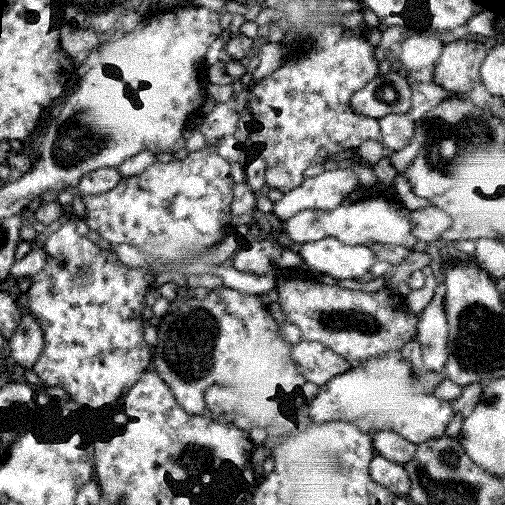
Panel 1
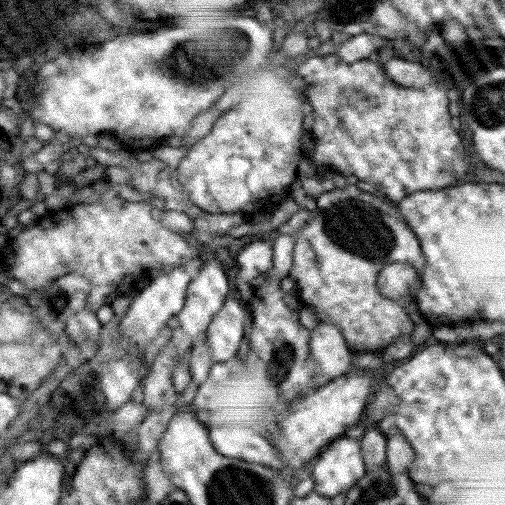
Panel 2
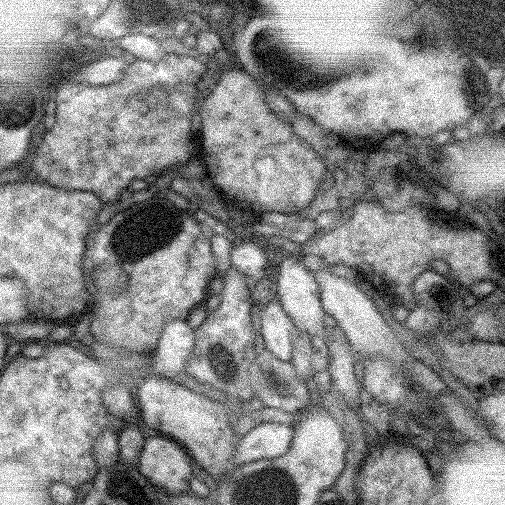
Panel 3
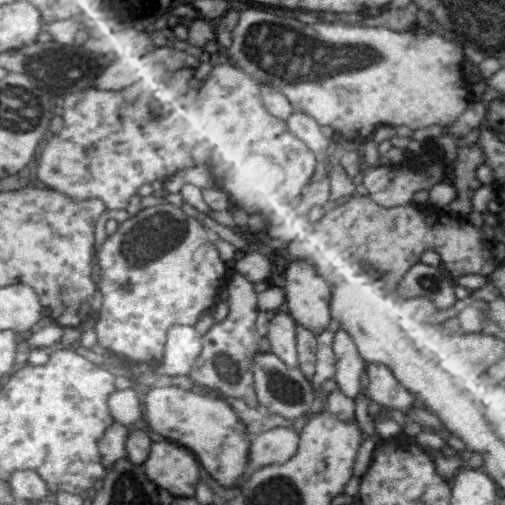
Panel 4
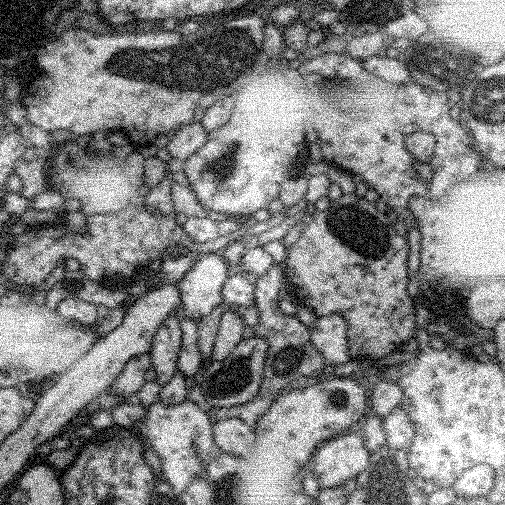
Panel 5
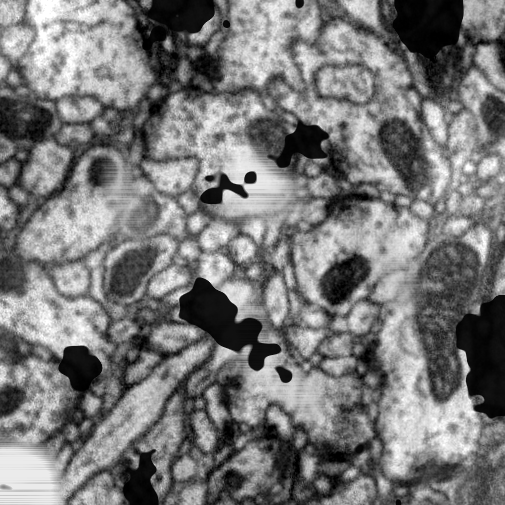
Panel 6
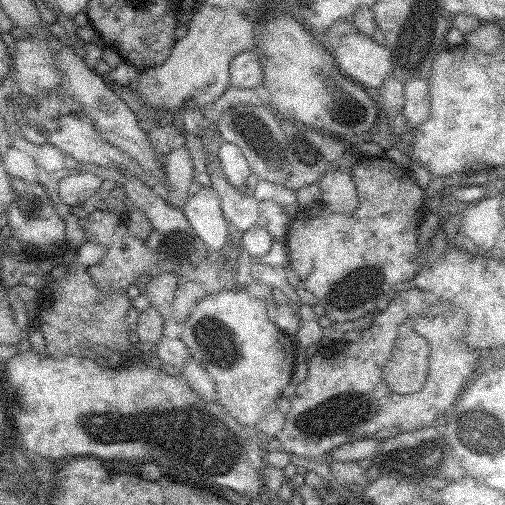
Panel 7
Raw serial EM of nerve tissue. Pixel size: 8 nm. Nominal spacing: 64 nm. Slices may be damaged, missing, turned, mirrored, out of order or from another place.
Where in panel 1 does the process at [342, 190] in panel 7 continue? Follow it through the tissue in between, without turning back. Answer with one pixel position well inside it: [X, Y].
[317, 362]

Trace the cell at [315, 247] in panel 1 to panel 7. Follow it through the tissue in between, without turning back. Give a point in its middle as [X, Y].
[234, 169]

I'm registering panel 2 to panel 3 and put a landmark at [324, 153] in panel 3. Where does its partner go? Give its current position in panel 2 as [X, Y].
[180, 153]

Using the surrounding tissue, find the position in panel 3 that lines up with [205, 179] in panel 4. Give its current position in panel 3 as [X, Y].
[197, 173]

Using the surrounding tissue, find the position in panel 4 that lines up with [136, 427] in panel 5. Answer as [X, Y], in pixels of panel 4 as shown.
[375, 434]

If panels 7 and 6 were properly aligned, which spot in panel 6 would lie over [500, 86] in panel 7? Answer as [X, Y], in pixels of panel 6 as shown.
[57, 27]

